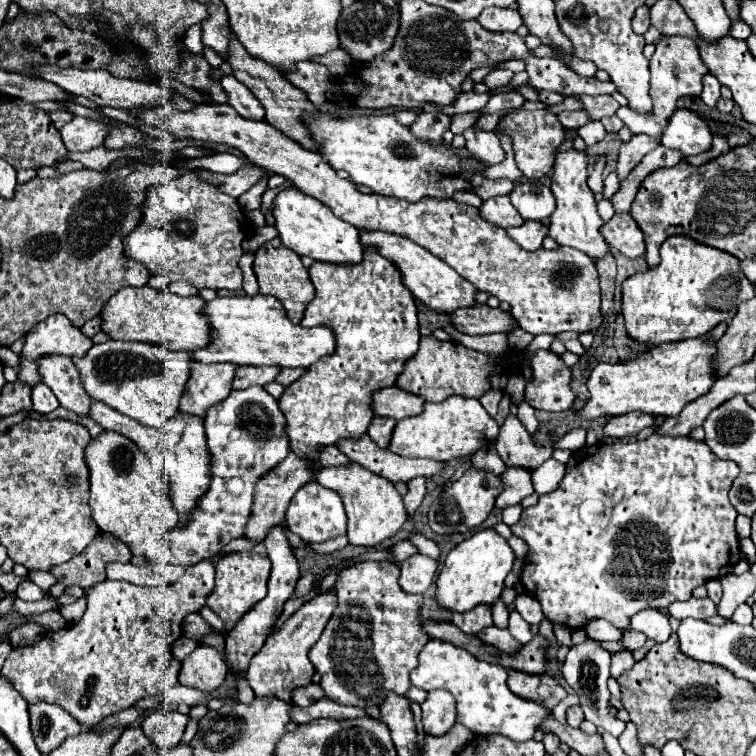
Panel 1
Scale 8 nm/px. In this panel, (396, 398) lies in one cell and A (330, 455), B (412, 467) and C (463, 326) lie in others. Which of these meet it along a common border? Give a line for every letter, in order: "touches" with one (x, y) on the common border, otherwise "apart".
A: apart
B: apart
C: apart

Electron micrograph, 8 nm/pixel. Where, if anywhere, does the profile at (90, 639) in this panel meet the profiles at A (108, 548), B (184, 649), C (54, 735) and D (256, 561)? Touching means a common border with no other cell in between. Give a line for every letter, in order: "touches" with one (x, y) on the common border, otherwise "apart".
A: touches (99, 581)
B: touches (173, 641)
C: touches (62, 709)
D: touches (214, 582)

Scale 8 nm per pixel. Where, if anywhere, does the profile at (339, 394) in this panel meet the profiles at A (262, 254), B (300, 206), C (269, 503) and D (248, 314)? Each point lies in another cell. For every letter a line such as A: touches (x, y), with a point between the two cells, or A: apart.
A: touches (312, 298)
B: touches (343, 263)
C: touches (300, 456)
D: touches (333, 334)

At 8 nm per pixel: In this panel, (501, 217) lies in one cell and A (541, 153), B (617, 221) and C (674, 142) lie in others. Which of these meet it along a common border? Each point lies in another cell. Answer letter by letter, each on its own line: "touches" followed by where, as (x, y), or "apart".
A: apart
B: apart
C: apart

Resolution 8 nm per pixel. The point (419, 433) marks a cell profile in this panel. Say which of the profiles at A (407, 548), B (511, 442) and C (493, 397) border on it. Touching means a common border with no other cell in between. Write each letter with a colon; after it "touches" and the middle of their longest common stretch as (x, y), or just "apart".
A: apart
B: touches (498, 434)
C: touches (485, 408)

